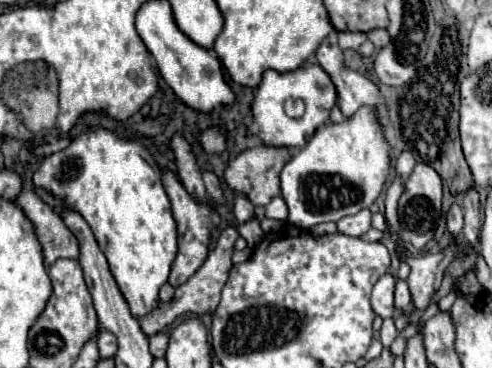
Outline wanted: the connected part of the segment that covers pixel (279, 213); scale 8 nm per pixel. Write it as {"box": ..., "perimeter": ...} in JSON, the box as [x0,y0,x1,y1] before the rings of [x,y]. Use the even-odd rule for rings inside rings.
{"box":[264,197,288,221],"perimeter":[[[274,197],[266,207],[264,207],[264,215],[270,219],[278,219],[278,221],[286,221],[288,219],[288,207],[284,203],[282,197]]]}

